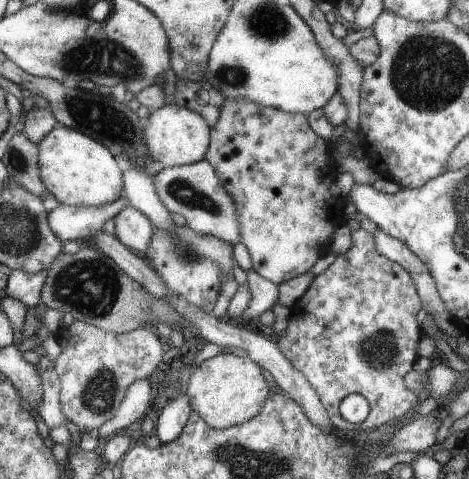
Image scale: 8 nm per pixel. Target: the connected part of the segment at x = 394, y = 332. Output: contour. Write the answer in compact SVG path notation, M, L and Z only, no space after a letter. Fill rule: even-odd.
M352 230L352 247L337 256L332 265L315 276L312 284L292 307L291 317L286 330L279 337L277 346L290 360L296 370L306 376L310 386L316 390L322 406L326 410L331 424L344 430L375 430L388 420L402 419L402 414L414 410L418 396L404 386L404 374L413 370L418 360L416 348L420 342L420 326L416 314L422 308L422 297L418 298L419 286L400 264L388 260L375 246L375 237L366 230ZM398 358L406 360L406 366L396 364ZM358 393L370 403L370 413L362 424L351 424L342 418L340 403L350 394Z

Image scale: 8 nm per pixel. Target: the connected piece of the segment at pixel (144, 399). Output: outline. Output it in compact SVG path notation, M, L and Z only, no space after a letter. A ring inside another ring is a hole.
M142 378L128 386L128 392L122 400L116 414L100 426L101 436L106 438L112 434L127 431L127 428L141 416L146 416L146 410L154 397L152 379Z

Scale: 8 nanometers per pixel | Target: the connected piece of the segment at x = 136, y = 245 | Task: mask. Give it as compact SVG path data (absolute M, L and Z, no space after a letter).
M126 207L113 220L115 238L129 250L144 255L155 232L150 220L133 207Z

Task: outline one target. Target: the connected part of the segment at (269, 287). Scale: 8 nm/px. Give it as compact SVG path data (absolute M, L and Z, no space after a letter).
M249 270L248 282L252 290L252 298L244 310L244 320L248 320L249 325L244 326L257 329L258 316L261 316L266 310L271 310L278 302L278 285L273 284L268 279L264 279L256 270Z

